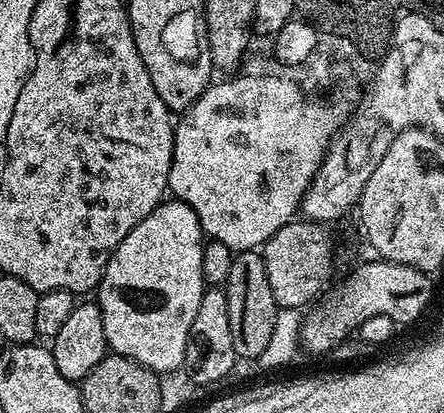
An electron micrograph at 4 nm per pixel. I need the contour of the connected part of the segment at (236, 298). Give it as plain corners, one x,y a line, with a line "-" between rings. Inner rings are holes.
248,250
238,253
233,262
233,270
229,270
229,278
225,285
229,302
229,326
233,329
233,346
236,357
243,356
251,362
258,361
261,350
269,346
269,338
273,335
273,326
277,326
277,314
280,307
273,298
273,289
269,286
269,274
265,274
265,262
258,251

